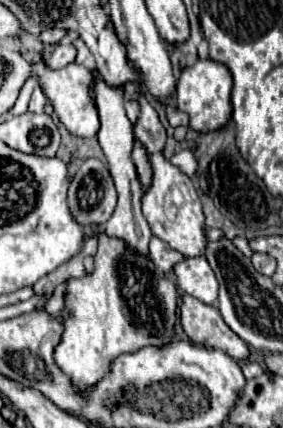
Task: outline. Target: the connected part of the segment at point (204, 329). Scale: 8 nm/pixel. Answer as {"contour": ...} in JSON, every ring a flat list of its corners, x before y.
{"contour":[[182,295,182,305,180,305,180,323,186,335,204,347,214,347,236,361,242,361,248,357,248,347,226,327,220,311,212,305,204,305,198,299,190,295]]}

